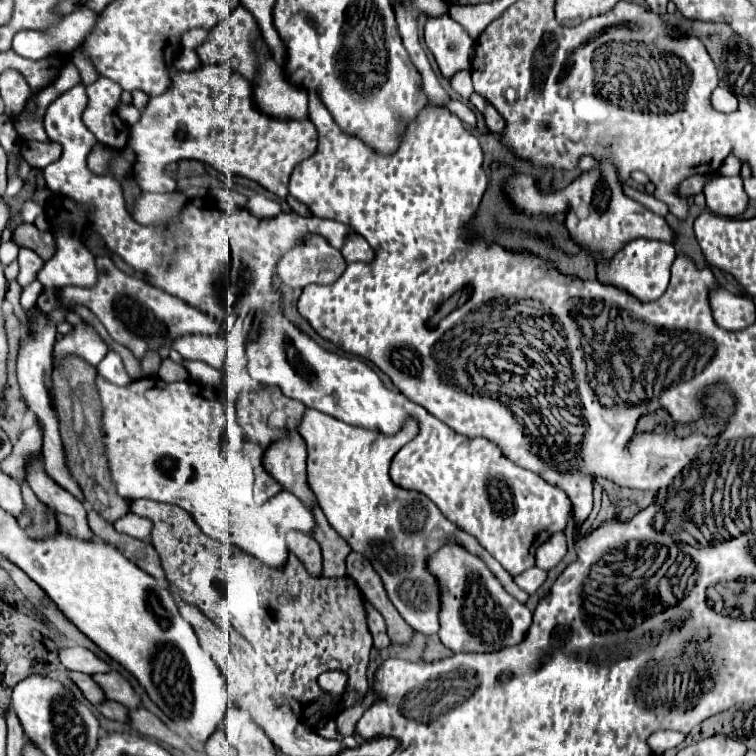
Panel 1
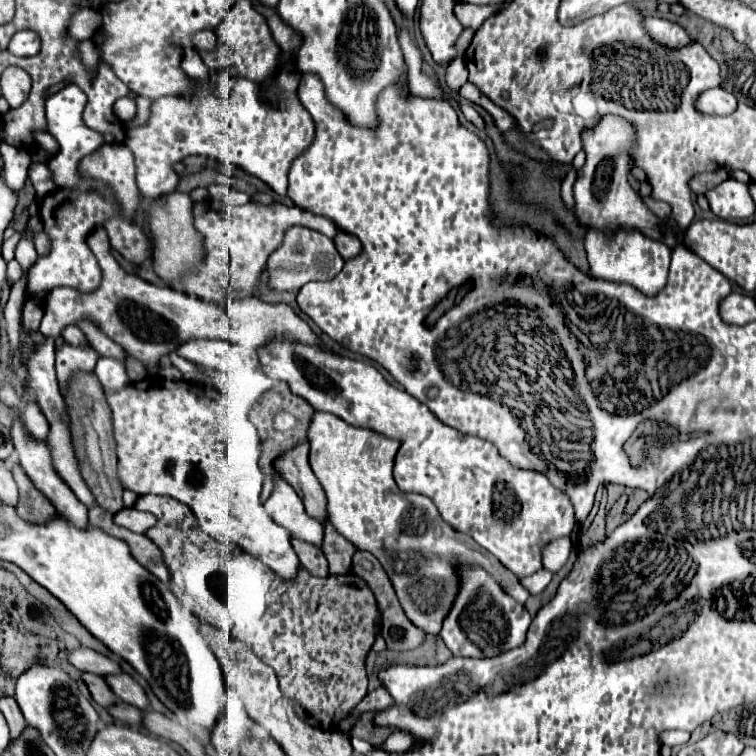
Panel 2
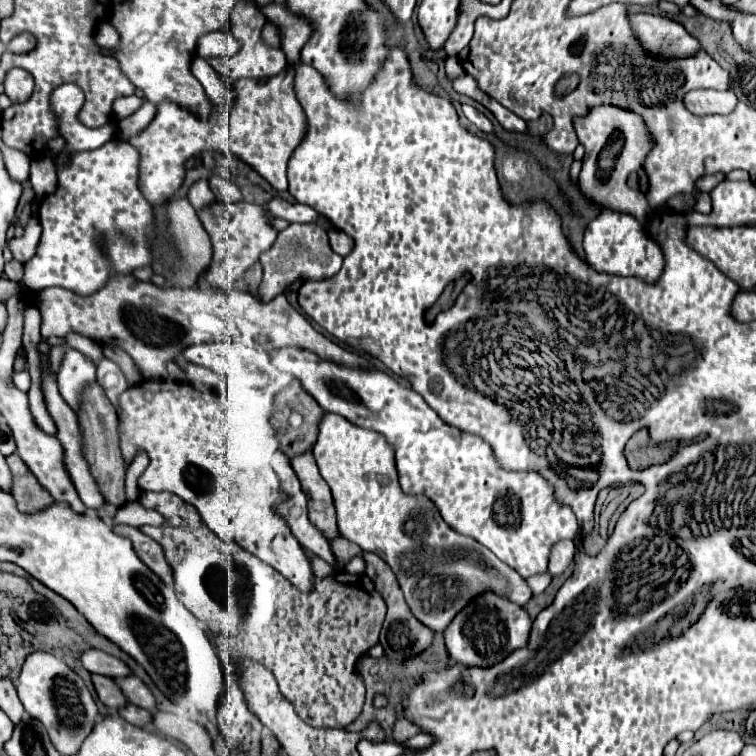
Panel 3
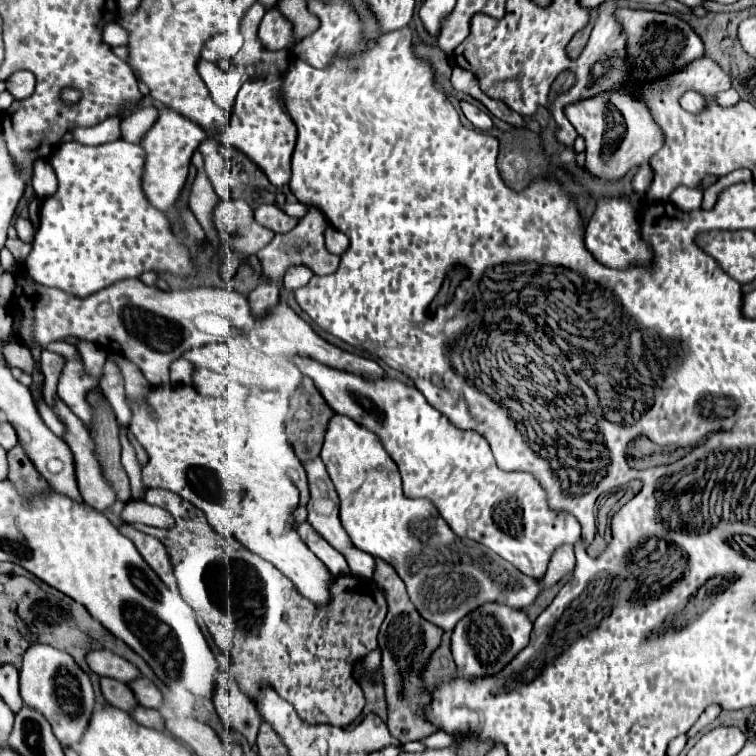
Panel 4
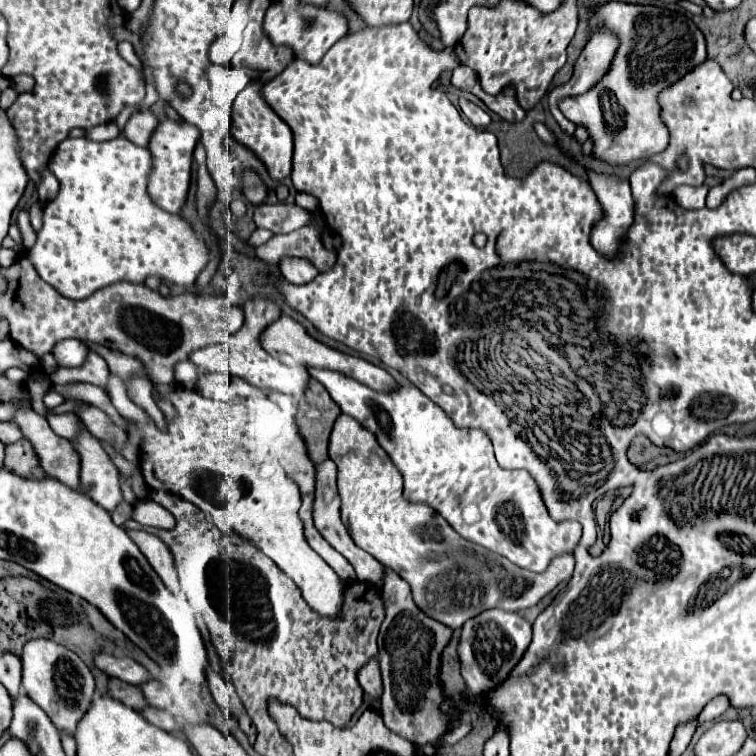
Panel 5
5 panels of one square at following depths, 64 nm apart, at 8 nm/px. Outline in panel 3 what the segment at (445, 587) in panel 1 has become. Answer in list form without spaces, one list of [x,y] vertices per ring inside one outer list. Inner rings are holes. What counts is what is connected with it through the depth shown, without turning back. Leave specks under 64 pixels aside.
[[[482,592],[454,616],[448,630],[444,630],[444,640],[454,662],[466,666],[492,666],[528,642],[530,626],[532,620],[522,606],[512,604],[494,592]]]

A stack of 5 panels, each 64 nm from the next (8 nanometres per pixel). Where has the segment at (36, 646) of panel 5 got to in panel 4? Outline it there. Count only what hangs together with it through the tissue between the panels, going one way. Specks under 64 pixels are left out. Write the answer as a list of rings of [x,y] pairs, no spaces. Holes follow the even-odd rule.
[[[32,644],[26,650],[20,668],[20,696],[26,706],[42,712],[62,748],[74,746],[82,738],[94,712],[94,690],[90,678],[80,670],[72,656],[46,644]]]

